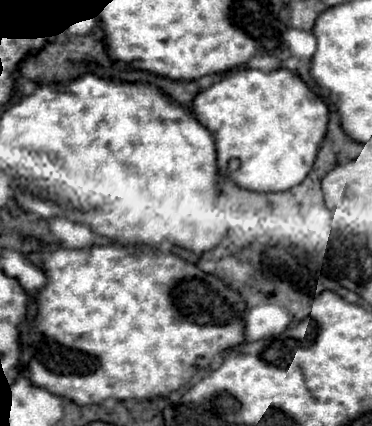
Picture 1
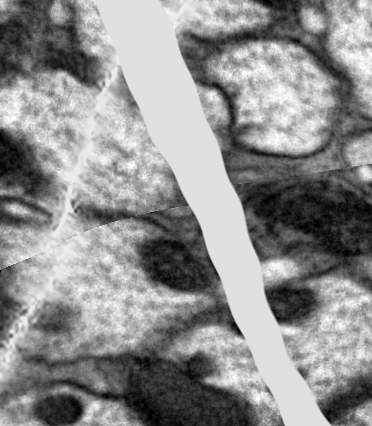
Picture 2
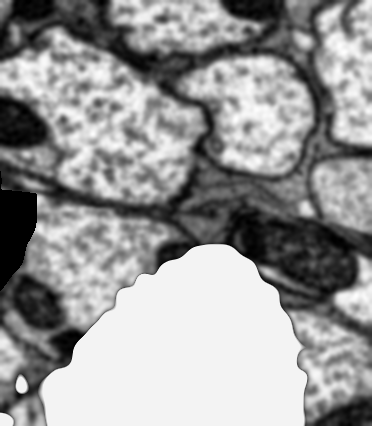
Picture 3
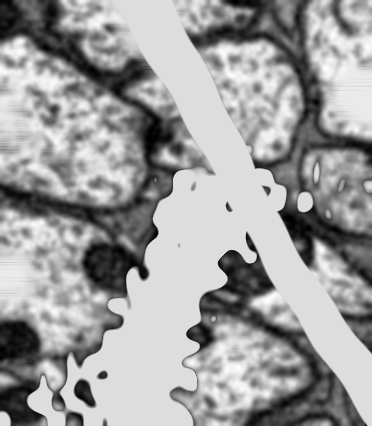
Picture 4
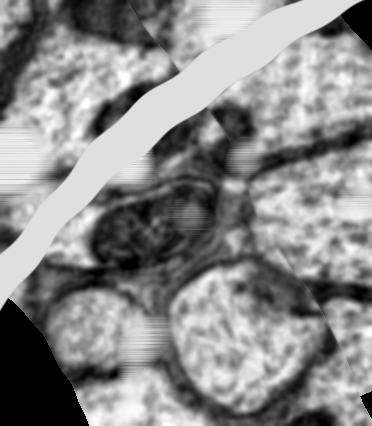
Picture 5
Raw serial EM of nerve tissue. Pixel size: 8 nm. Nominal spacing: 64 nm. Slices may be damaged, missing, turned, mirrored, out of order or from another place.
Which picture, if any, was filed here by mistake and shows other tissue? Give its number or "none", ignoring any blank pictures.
none

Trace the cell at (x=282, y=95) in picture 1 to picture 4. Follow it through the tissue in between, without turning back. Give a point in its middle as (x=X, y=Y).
(x=247, y=99)

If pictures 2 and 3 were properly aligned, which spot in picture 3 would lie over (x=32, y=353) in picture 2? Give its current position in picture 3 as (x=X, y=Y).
(x=56, y=354)

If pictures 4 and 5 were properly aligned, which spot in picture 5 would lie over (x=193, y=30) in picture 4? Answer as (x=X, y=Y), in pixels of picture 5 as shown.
(x=315, y=368)

